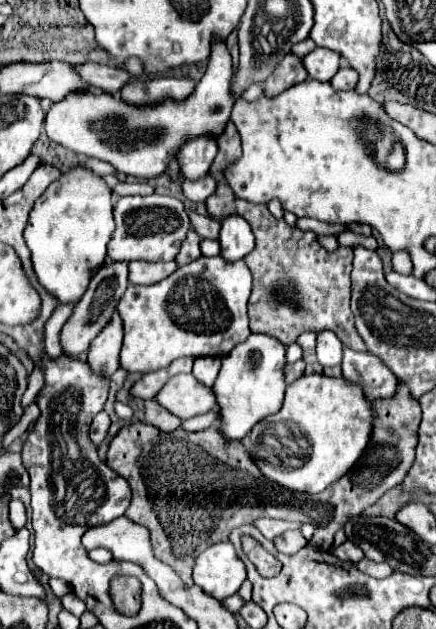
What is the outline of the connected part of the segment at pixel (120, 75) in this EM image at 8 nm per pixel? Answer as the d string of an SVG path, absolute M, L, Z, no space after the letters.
M84 62L84 64L76 64L72 68L86 84L90 84L98 90L104 90L104 92L112 92L112 94L120 92L120 88L132 78L124 70L118 70L118 68L106 66L106 64L96 64L96 62Z

